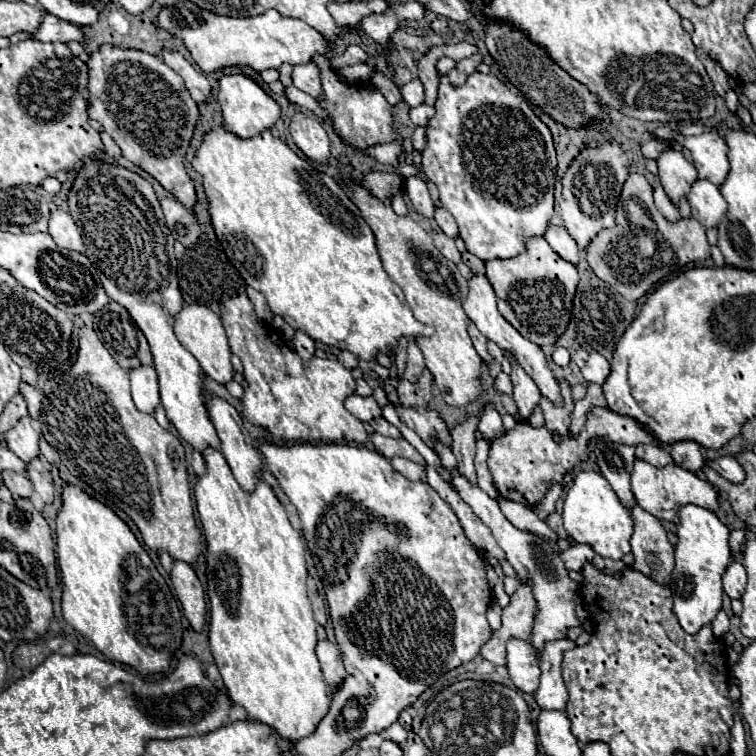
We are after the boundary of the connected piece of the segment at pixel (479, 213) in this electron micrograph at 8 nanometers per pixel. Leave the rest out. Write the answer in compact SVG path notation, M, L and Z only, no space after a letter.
M474 72L468 76L464 86L452 86L446 76L440 76L440 88L438 88L438 100L436 100L436 114L428 122L428 144L422 152L422 168L428 180L432 180L440 192L442 206L456 218L460 228L460 238L466 242L468 252L478 256L480 260L494 260L494 258L514 258L526 250L526 240L534 236L544 236L550 218L554 216L554 178L556 178L556 150L552 144L550 130L540 122L540 118L532 112L526 98L512 94L496 76L492 74L480 74Z

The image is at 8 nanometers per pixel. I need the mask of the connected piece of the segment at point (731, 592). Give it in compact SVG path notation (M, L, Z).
M734 560L728 564L724 572L724 592L730 598L742 598L744 590L746 590L746 568L742 566L742 562Z

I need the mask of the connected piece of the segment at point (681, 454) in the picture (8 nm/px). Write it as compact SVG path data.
M676 442L668 448L674 464L678 464L684 470L700 472L704 468L704 456L702 448L696 442Z

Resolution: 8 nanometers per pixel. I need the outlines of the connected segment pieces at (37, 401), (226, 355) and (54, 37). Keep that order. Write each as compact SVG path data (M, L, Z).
M20 382L20 392L22 396L26 398L26 404L28 404L28 414L30 418L38 418L40 416L40 408L42 408L42 392L36 388L36 386L30 386L26 382Z
M188 304L180 310L180 314L176 316L176 324L174 324L174 332L178 336L178 340L182 342L182 346L194 354L194 358L200 362L202 370L216 382L226 384L234 378L234 368L230 362L230 348L228 348L228 338L222 326L222 320L218 318L218 314L214 314L210 308L200 306L200 304Z
M46 14L46 18L42 20L40 28L32 34L32 38L38 38L42 42L72 42L72 40L82 44L88 42L86 34L78 26L50 14Z

